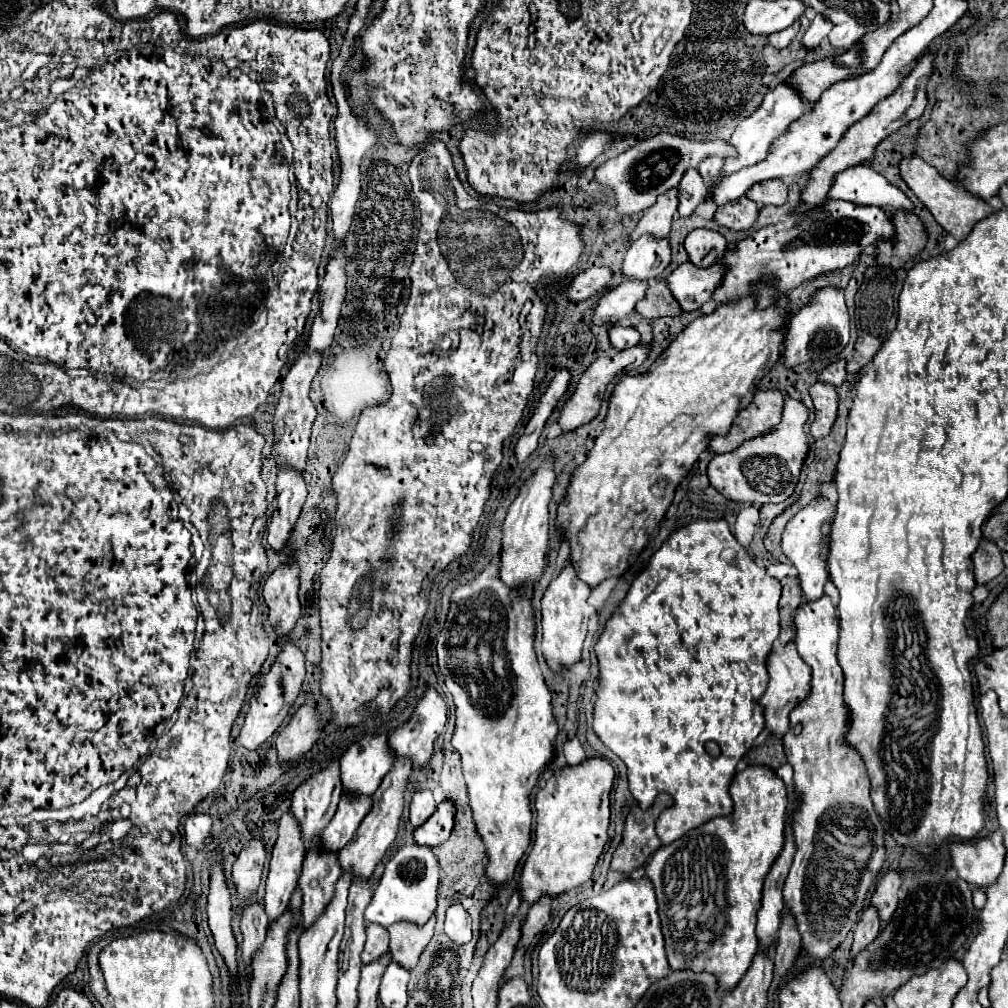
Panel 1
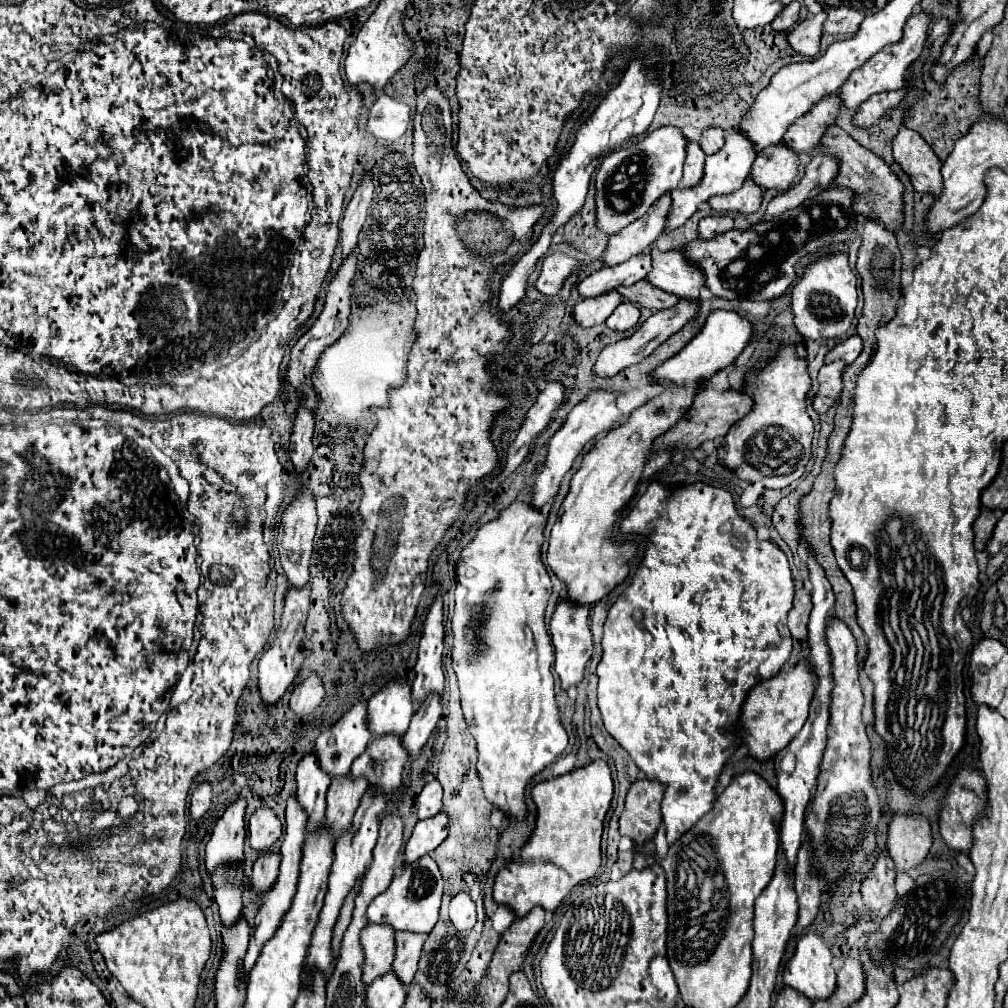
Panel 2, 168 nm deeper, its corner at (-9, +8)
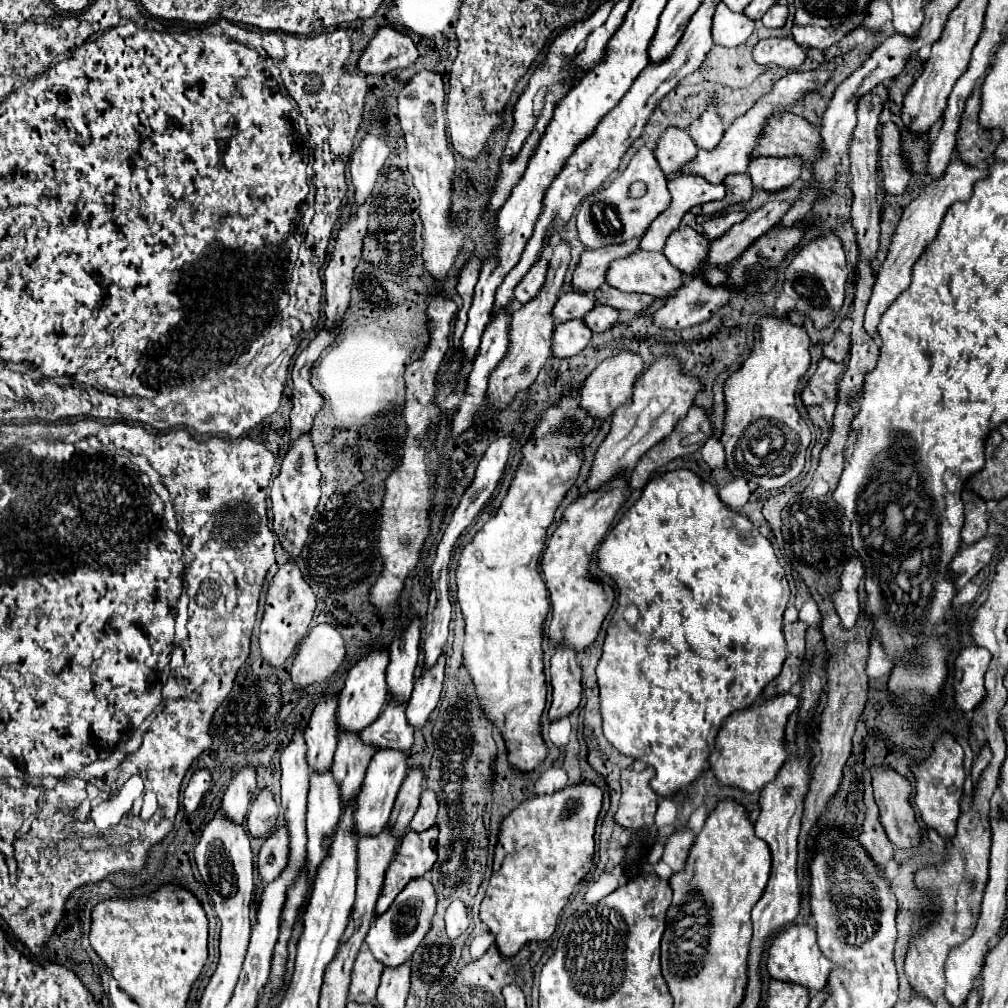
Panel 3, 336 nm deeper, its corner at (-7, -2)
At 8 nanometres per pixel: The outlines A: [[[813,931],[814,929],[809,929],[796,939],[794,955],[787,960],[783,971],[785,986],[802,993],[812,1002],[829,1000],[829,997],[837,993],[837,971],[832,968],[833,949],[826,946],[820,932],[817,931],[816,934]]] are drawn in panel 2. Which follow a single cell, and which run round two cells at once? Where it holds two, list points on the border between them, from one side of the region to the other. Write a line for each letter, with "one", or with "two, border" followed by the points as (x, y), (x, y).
A: one

